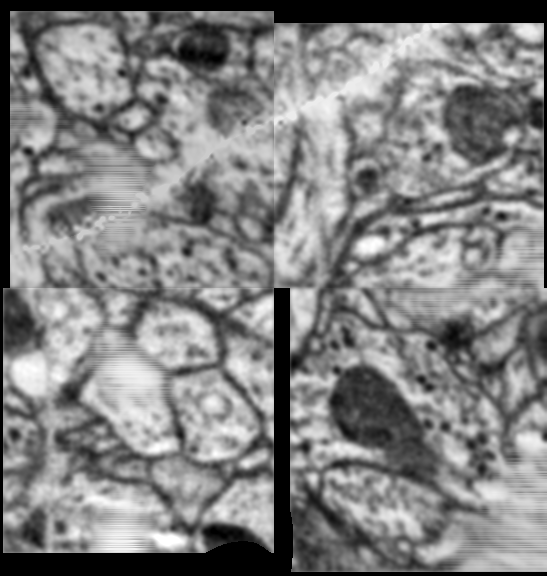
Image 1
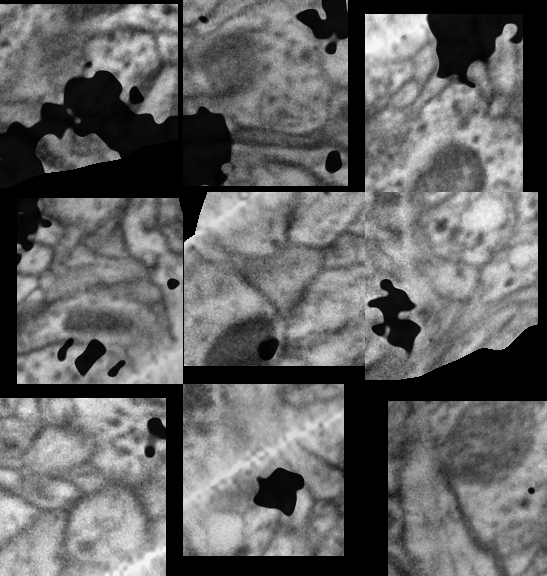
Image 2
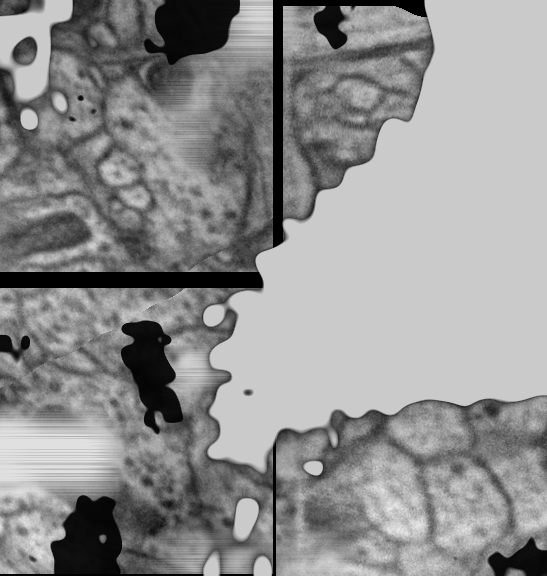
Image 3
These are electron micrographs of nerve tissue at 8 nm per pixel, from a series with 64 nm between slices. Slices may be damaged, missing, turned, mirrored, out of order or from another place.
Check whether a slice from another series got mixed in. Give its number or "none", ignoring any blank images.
none

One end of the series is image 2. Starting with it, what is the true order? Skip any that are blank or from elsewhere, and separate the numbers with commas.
2, 1, 3

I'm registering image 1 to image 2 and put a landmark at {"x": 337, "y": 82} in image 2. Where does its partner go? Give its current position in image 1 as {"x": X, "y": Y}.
{"x": 373, "y": 150}

